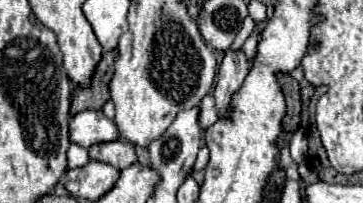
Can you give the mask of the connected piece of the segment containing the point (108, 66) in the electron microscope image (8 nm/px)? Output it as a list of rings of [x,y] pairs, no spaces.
[[[111,50],[105,52],[95,74],[91,80],[89,88],[75,88],[73,100],[71,100],[71,114],[83,112],[83,110],[101,110],[103,104],[109,100],[109,82],[115,72],[115,60],[119,52]]]

